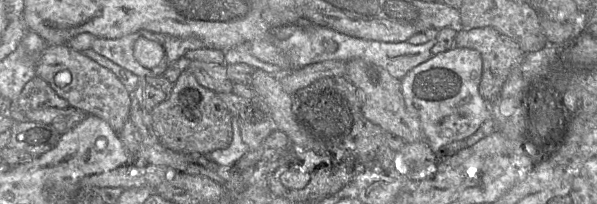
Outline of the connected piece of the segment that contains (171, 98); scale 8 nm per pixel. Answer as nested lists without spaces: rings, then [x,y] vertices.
[[[185,67],[167,98],[149,111],[159,143],[175,152],[206,155],[225,149],[232,139],[232,118],[217,93],[200,85]]]

